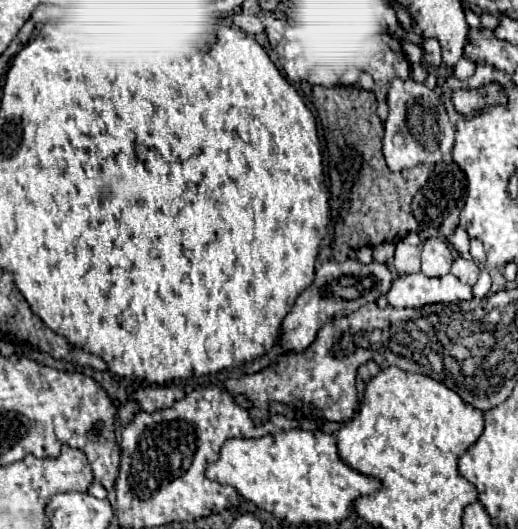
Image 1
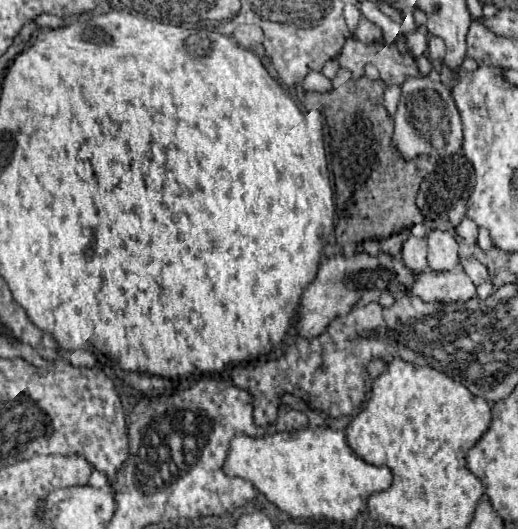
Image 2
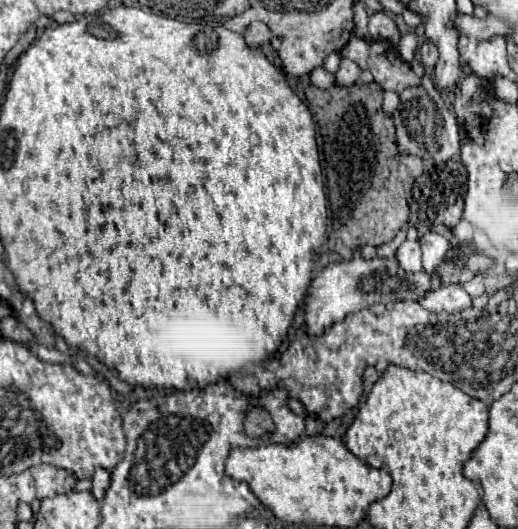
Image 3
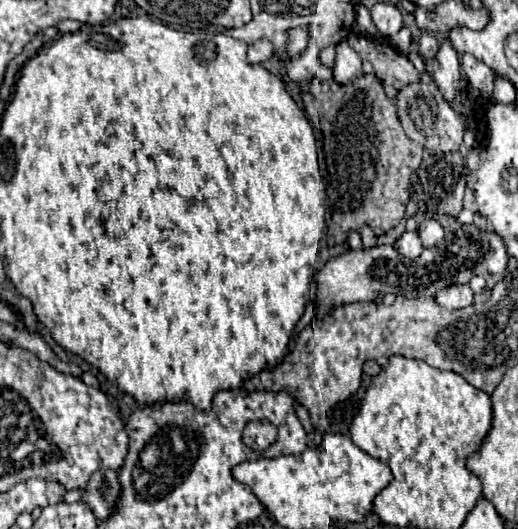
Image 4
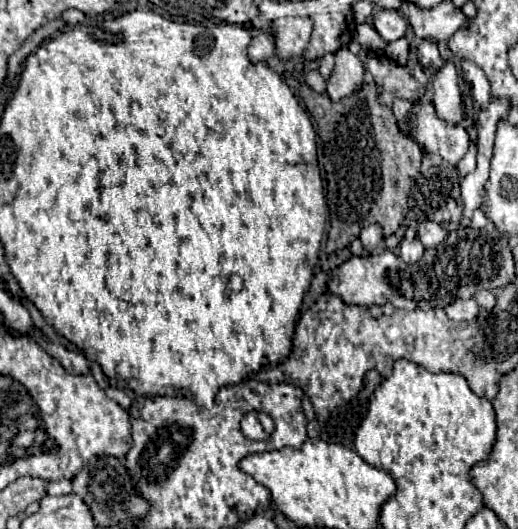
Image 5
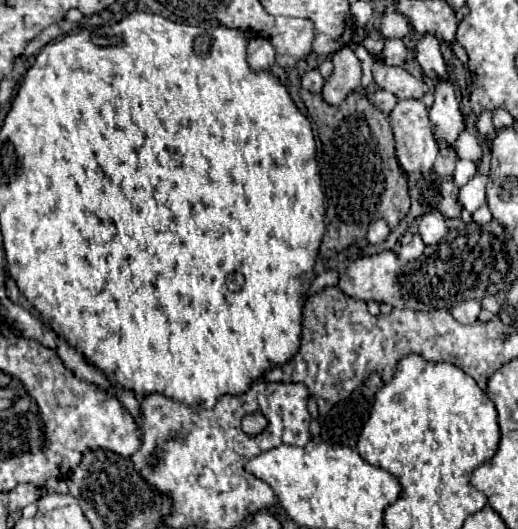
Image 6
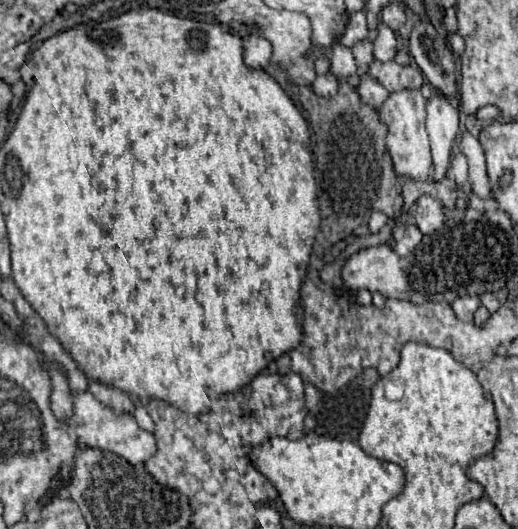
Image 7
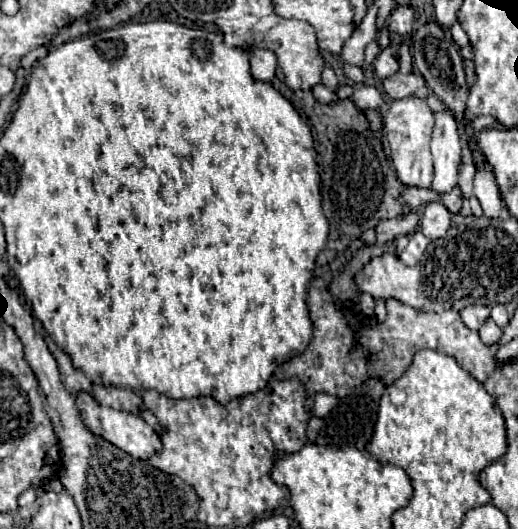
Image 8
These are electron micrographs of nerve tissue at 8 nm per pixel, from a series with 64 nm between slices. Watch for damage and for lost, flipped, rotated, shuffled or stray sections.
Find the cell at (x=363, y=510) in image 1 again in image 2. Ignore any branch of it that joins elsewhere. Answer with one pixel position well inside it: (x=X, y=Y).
(x=420, y=423)

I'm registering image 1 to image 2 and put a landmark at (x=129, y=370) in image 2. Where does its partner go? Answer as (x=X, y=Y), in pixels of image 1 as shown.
(x=123, y=376)

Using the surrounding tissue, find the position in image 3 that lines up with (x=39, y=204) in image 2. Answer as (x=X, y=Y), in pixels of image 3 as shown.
(x=45, y=198)

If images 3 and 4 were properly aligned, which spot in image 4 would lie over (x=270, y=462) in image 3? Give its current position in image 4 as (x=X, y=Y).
(x=270, y=471)

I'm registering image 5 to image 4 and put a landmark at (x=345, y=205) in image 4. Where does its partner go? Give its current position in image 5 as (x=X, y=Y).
(x=345, y=214)

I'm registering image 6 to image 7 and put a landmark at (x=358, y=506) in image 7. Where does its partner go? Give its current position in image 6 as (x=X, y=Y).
(x=363, y=514)

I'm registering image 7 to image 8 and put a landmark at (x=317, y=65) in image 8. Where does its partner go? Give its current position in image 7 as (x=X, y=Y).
(x=312, y=57)

